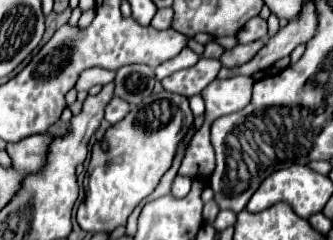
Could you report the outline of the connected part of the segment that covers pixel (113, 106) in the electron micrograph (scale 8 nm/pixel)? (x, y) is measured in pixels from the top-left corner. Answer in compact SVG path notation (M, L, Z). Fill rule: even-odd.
M112 97L104 109L104 119L108 123L118 123L128 111L130 111L130 105L126 101L122 101L120 97Z

